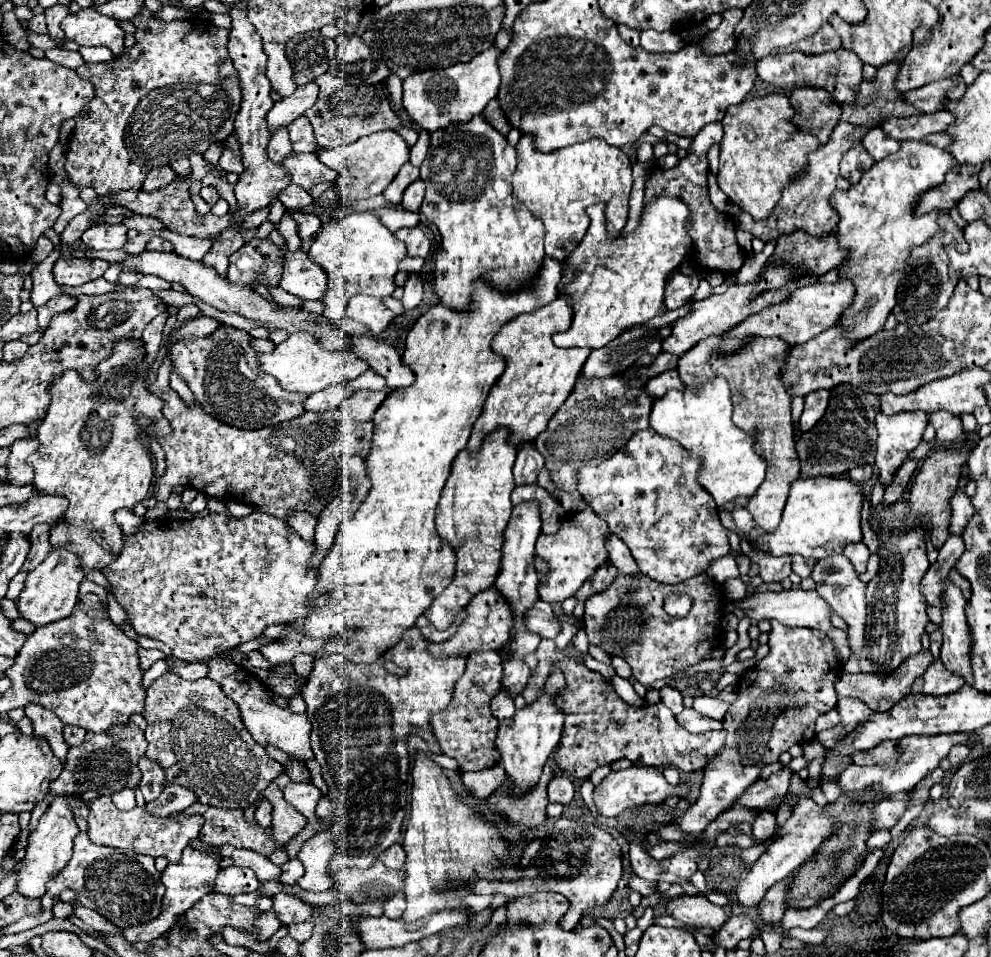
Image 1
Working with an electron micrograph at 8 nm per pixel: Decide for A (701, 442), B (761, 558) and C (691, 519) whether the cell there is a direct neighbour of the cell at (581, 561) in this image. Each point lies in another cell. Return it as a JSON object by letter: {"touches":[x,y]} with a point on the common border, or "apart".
{"A":"apart","B":"apart","C":{"touches":[599,516]}}

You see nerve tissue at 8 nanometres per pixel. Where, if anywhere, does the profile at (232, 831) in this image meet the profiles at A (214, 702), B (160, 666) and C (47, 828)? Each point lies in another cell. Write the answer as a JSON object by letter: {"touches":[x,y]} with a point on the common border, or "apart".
{"A":{"touches":[227,808]},"B":"apart","C":"apart"}

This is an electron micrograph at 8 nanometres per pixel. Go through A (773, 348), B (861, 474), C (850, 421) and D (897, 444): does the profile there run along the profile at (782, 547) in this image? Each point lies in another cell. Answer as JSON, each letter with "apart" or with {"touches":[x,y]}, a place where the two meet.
{"A":{"touches":[781,513]},"B":{"touches":[854,481]},"C":{"touches":[823,475]},"D":"apart"}

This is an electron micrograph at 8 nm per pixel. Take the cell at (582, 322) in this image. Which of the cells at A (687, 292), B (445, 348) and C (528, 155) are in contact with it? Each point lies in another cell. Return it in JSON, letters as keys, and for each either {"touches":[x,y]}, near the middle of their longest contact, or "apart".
{"A":{"touches":[665,293]},"B":{"touches":[562,278]},"C":{"touches":[606,218]}}

